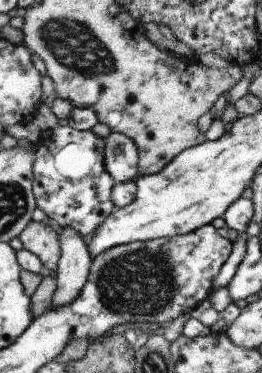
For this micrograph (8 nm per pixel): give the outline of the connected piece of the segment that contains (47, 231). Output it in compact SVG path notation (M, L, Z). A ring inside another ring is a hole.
M33 221L18 239L25 250L35 253L47 269L56 272L57 263L61 262L61 241L53 225Z

